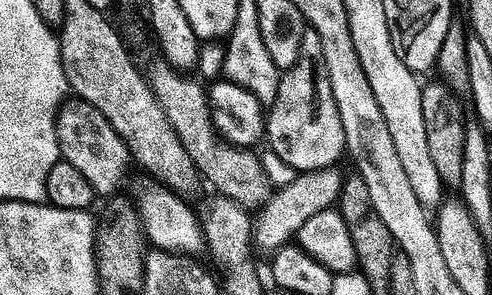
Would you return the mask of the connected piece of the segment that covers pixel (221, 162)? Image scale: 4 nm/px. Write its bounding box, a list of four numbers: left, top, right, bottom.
[151,62,271,206]

